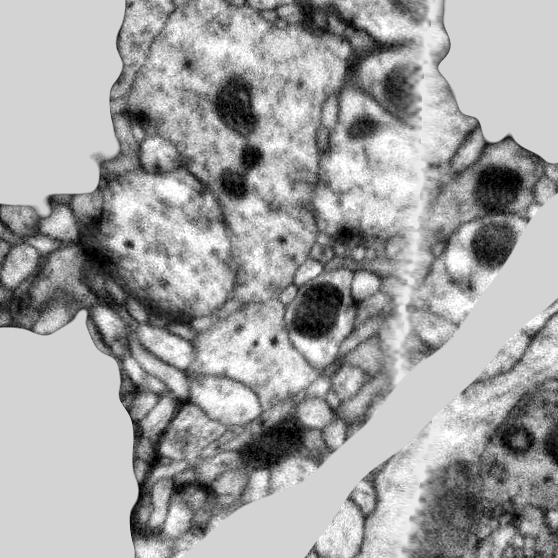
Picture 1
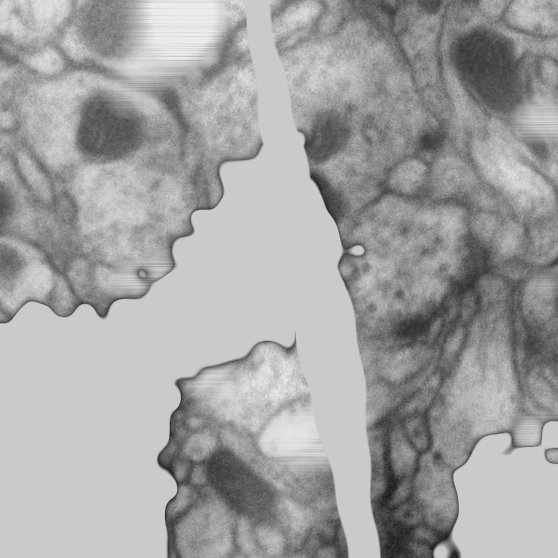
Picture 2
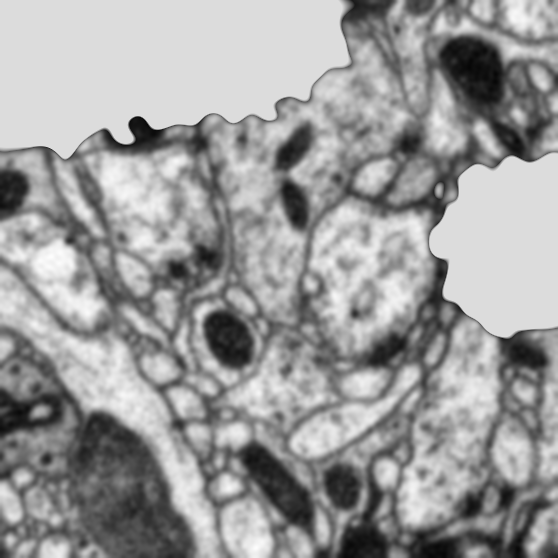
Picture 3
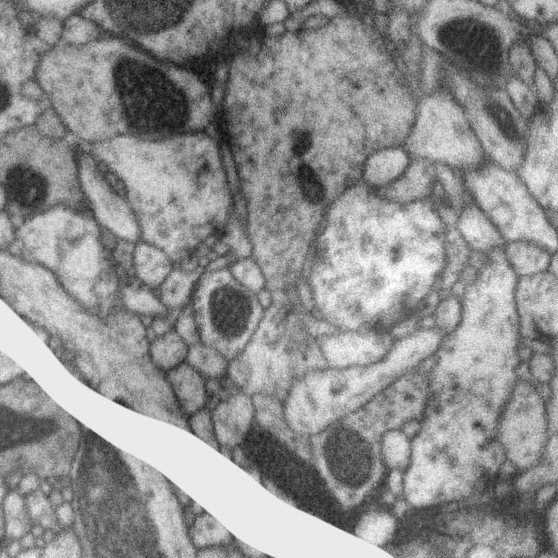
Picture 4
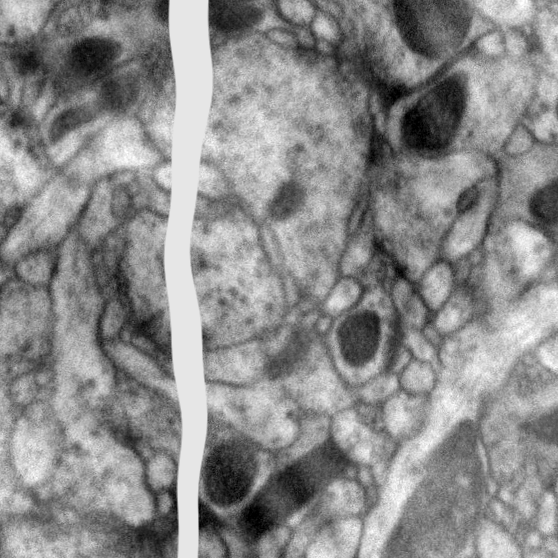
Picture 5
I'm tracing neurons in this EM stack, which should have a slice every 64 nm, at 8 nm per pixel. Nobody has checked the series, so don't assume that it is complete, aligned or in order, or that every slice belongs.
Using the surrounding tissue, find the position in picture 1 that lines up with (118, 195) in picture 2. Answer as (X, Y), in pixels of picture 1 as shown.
(396, 162)

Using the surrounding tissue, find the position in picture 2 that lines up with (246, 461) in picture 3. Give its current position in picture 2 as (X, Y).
(207, 470)

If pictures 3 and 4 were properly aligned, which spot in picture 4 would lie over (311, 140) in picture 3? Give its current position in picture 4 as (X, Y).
(325, 126)

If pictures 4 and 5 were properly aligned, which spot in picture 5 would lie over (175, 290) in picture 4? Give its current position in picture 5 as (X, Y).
(413, 314)

